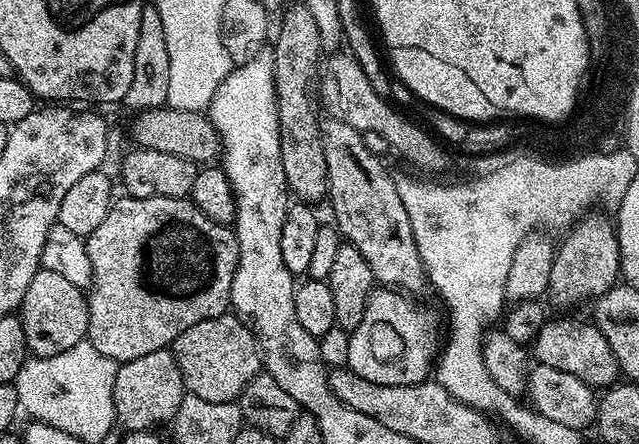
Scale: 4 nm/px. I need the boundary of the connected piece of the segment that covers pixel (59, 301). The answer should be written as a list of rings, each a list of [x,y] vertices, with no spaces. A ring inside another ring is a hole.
[[[39,269],[19,309],[23,322],[23,338],[34,357],[47,357],[71,350],[76,343],[84,341],[89,334],[89,301],[86,293],[67,282],[55,270]]]

